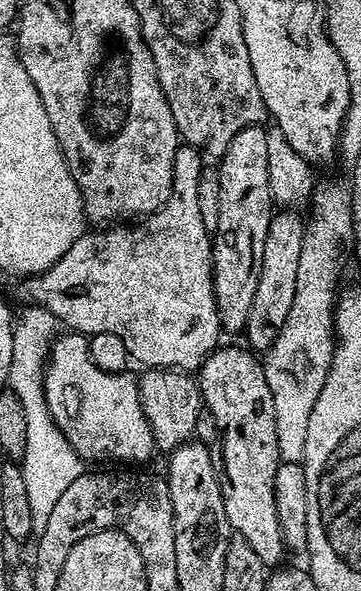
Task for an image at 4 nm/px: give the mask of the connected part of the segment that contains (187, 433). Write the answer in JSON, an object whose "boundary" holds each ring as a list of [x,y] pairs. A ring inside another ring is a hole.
{"boundary":[[[151,367],[137,376],[140,405],[144,409],[144,417],[152,429],[154,446],[159,452],[169,453],[182,443],[194,439],[196,417],[204,410],[202,391],[198,387],[195,376],[172,367]]]}

